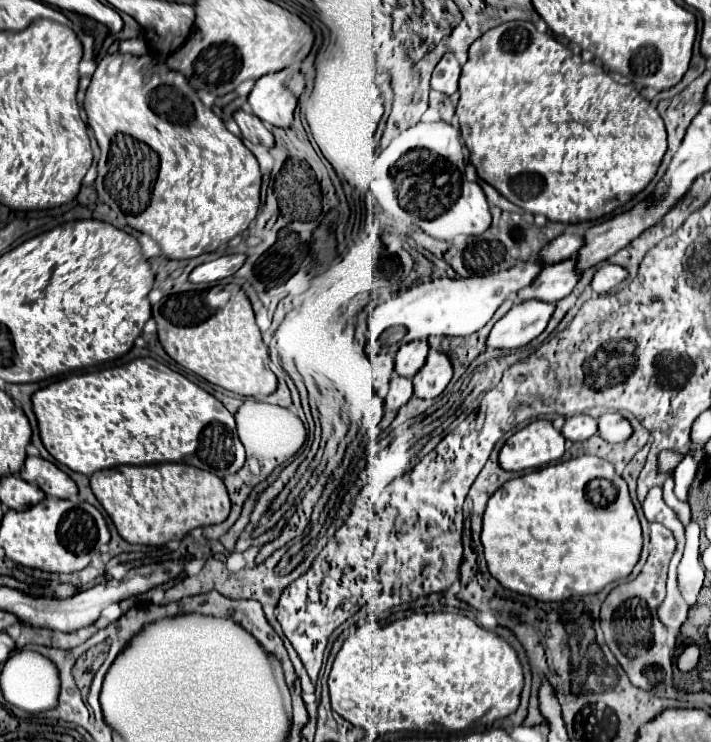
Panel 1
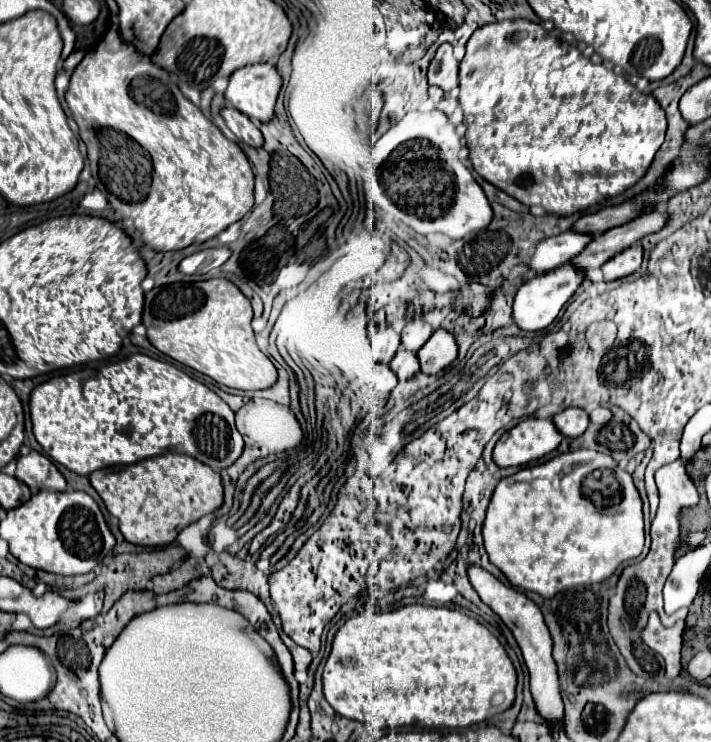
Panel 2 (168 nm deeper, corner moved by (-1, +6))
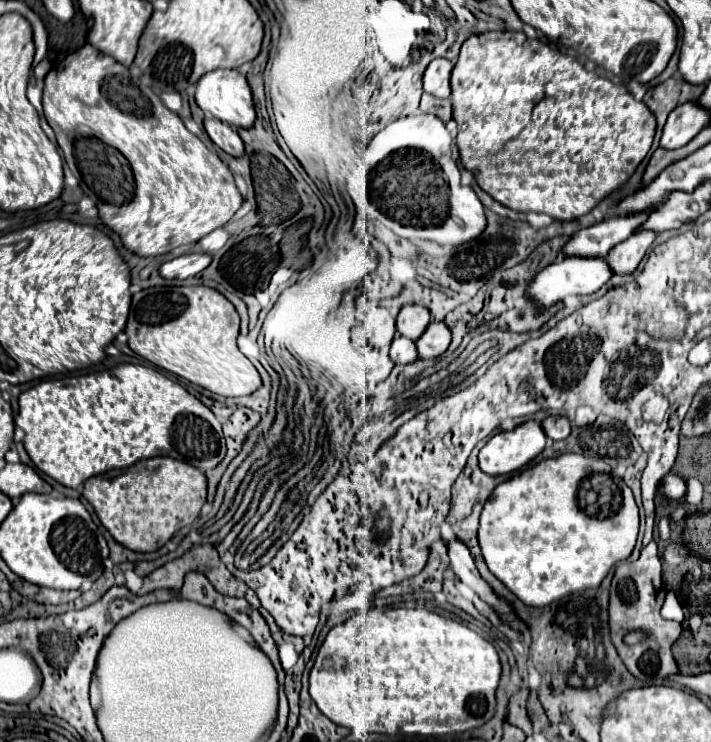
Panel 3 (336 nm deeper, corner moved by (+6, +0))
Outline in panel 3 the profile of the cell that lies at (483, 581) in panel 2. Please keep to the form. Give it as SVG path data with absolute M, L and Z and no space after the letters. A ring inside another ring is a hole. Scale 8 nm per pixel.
M457 537L449 539L449 543L447 543L447 555L449 555L449 565L451 565L451 569L455 571L455 575L457 575L465 585L469 585L471 589L475 589L475 593L477 593L485 603L489 603L491 607L495 607L495 609L501 613L501 617L503 617L509 625L513 625L513 627L519 629L519 631L525 631L525 625L523 625L523 623L517 619L517 615L511 611L509 603L505 603L503 599L499 599L499 597L493 593L493 589L481 579L481 575L479 575L479 571L477 571L477 567L475 567L475 561L473 561L473 557L471 557L471 553L469 553L469 549L467 549L465 543L461 543L461 539L457 539Z

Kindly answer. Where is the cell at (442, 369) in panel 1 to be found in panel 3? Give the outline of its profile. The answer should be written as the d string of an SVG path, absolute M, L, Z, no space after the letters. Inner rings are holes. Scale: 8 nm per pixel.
M431 321L425 333L417 339L419 359L433 359L439 357L451 343L451 331L445 321Z

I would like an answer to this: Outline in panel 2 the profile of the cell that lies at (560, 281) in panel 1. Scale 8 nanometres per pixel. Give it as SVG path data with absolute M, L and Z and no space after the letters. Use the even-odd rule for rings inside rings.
M658 211L642 215L636 221L628 221L628 225L608 229L600 233L600 237L596 237L596 241L592 241L592 245L588 245L588 249L584 249L584 253L580 253L580 257L574 257L572 261L576 261L576 265L580 265L584 273L588 273L594 267L602 267L604 261L612 259L616 253L620 253L620 249L634 245L648 233L656 233L658 229L662 229L666 217L668 215L664 211Z

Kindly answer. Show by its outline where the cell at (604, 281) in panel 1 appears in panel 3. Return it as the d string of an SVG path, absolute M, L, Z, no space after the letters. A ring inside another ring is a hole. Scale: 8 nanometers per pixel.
M637 231L617 247L613 247L607 255L607 261L617 275L629 275L637 269L641 259L645 257L647 249L653 245L657 233L655 231Z

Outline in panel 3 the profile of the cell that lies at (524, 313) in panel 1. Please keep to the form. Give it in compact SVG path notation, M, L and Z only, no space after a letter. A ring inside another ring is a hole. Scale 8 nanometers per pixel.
M563 257L561 261L555 261L547 265L529 285L527 295L533 297L537 307L551 307L553 303L561 301L569 295L589 295L601 289L609 279L613 277L613 271L609 271L609 263L605 263L605 257L601 259L589 259L589 257Z

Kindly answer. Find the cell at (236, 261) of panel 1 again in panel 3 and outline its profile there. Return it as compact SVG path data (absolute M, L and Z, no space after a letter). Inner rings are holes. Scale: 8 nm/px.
M187 253L171 259L159 267L159 275L165 279L187 279L209 267L211 255L207 253Z

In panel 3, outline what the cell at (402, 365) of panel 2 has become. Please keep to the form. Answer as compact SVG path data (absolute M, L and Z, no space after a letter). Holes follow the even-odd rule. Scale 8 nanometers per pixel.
M395 335L393 343L391 343L391 359L393 359L393 363L399 363L399 365L413 363L417 359L417 347L415 347L413 339Z

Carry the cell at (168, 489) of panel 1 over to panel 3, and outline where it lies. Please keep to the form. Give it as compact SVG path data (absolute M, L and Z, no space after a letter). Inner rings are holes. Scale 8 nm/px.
M151 457L133 467L87 479L83 497L93 505L101 525L123 547L139 553L161 549L179 529L189 527L207 499L207 477L193 465L171 457Z

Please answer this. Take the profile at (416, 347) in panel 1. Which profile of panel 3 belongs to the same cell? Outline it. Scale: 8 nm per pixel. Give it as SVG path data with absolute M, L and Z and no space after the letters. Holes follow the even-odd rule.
M411 303L411 305L401 307L401 311L397 315L397 331L401 335L417 341L423 335L425 327L429 325L429 321L431 321L429 309L423 307L423 305Z

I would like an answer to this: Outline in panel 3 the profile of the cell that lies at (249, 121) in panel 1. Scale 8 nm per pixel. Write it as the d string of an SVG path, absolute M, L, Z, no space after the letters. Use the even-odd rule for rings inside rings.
M205 117L205 131L207 131L209 139L219 149L229 153L231 157L241 157L243 155L243 141L237 135L237 131L233 127L229 127L227 123L223 123L223 121L215 119L215 117L211 117L211 119Z

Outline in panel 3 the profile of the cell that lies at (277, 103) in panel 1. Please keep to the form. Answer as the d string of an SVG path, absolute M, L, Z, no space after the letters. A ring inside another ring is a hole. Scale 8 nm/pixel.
M217 69L217 71L205 73L197 81L195 103L205 113L211 113L213 117L217 117L219 121L225 121L231 127L249 129L253 125L253 121L255 121L255 107L253 107L253 97L251 97L249 83L247 83L245 75L235 71L235 69Z

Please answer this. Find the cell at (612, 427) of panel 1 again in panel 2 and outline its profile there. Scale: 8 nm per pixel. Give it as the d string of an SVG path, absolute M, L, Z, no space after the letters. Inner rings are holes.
M596 407L590 413L590 421L596 423L596 425L606 425L610 419L612 419L612 411L608 407Z

